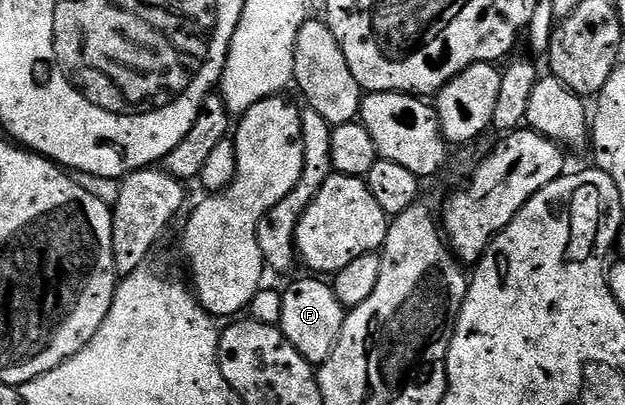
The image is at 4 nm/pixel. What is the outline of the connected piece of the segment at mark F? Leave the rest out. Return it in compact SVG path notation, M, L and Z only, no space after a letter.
M308 277L292 283L282 291L282 313L279 329L284 336L313 365L325 363L334 349L344 324L346 309L332 292L331 286L323 278Z

